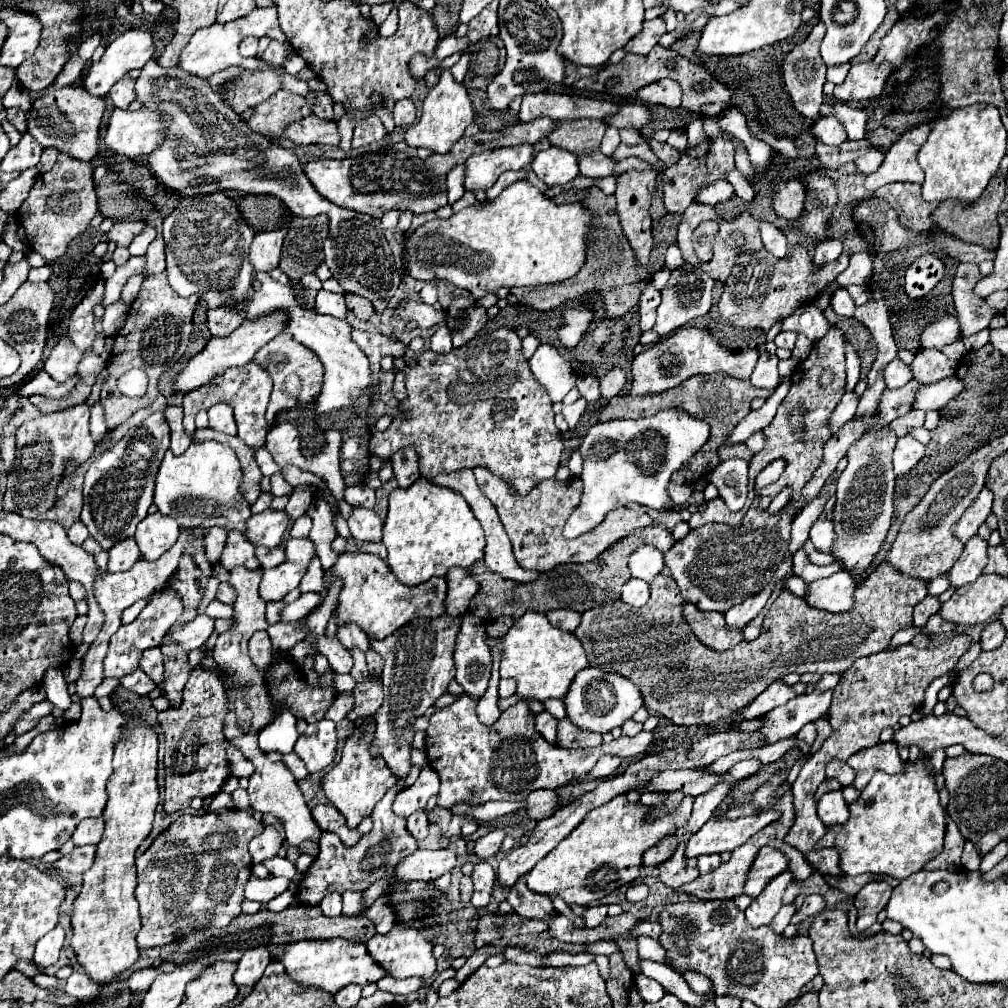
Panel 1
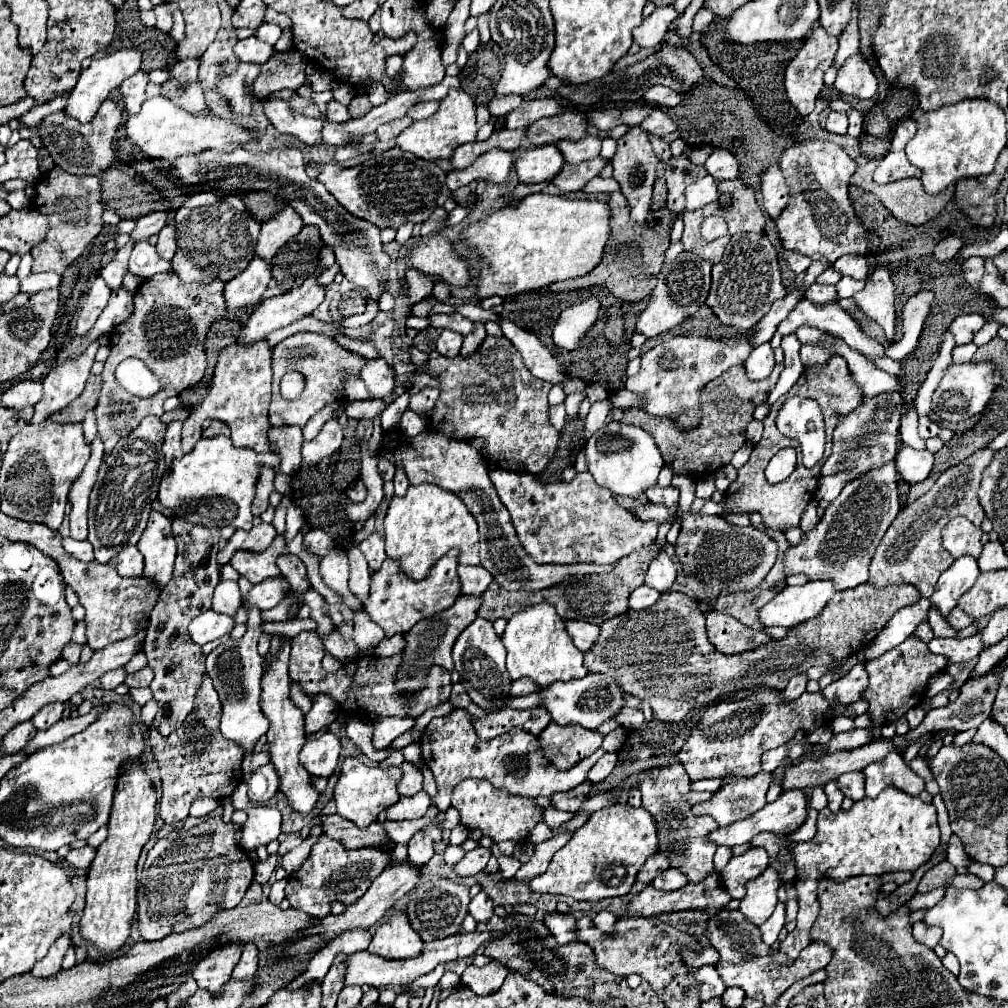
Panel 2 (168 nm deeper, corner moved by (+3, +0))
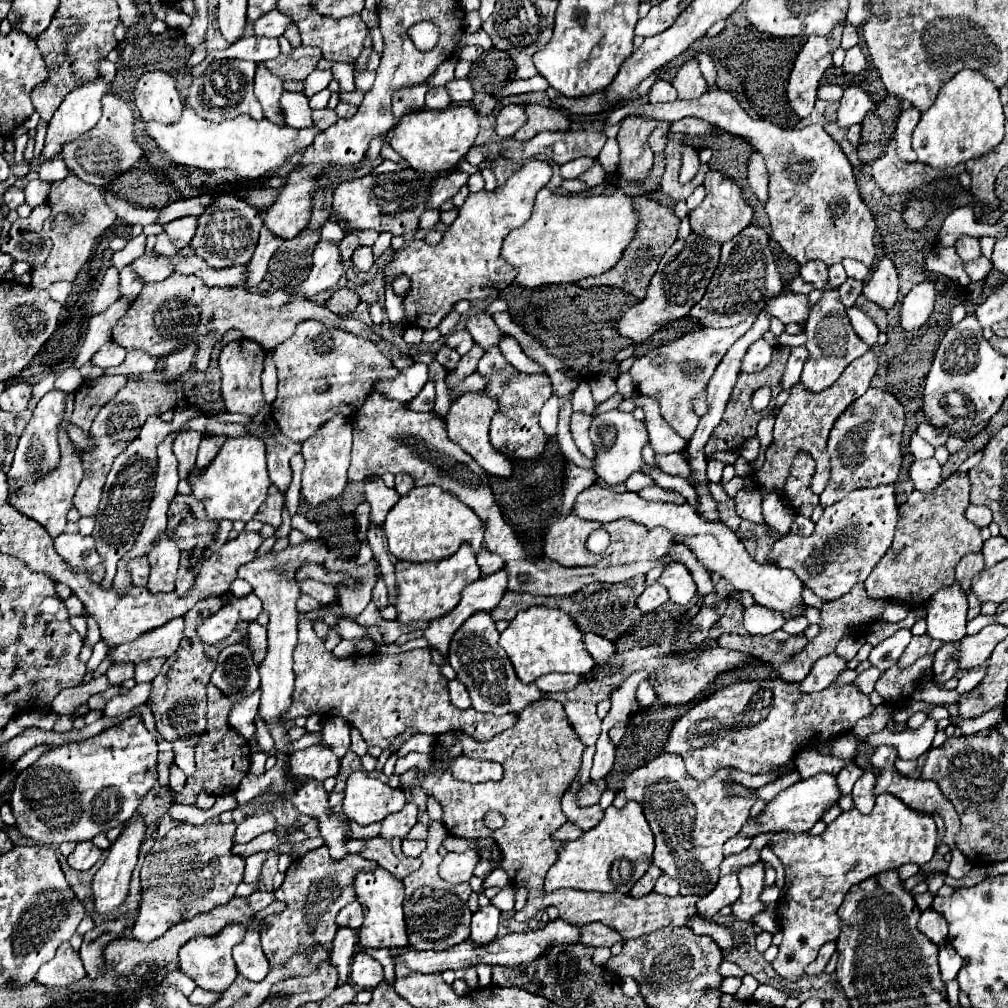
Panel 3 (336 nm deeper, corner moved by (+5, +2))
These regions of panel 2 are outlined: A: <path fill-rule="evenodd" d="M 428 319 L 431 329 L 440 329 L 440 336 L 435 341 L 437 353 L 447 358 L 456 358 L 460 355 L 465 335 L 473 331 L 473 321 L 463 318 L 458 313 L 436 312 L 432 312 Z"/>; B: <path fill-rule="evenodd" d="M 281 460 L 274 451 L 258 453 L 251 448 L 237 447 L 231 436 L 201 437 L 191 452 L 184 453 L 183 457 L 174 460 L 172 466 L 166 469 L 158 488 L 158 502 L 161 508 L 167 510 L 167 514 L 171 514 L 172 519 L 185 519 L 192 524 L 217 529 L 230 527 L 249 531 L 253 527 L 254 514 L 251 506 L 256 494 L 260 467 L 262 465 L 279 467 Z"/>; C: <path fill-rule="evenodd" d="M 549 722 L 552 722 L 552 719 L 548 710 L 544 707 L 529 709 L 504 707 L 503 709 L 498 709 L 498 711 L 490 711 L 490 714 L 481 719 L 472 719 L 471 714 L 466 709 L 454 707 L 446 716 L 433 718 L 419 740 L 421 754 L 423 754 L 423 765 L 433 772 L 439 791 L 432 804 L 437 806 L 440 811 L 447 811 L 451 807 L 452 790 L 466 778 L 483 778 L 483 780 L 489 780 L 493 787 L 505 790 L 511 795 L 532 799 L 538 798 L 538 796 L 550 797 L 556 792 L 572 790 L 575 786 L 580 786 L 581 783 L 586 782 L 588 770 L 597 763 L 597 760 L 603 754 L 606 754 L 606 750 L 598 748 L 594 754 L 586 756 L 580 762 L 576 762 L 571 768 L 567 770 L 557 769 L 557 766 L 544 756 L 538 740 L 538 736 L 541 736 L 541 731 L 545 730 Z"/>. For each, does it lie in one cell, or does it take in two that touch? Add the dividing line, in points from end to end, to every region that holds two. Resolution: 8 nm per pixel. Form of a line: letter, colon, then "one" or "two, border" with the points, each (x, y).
A: two, border (440, 331), (445, 328), (452, 329), (463, 337)
B: one
C: two, border (473, 719), (474, 732), (482, 740), (499, 736), (514, 727), (537, 736)

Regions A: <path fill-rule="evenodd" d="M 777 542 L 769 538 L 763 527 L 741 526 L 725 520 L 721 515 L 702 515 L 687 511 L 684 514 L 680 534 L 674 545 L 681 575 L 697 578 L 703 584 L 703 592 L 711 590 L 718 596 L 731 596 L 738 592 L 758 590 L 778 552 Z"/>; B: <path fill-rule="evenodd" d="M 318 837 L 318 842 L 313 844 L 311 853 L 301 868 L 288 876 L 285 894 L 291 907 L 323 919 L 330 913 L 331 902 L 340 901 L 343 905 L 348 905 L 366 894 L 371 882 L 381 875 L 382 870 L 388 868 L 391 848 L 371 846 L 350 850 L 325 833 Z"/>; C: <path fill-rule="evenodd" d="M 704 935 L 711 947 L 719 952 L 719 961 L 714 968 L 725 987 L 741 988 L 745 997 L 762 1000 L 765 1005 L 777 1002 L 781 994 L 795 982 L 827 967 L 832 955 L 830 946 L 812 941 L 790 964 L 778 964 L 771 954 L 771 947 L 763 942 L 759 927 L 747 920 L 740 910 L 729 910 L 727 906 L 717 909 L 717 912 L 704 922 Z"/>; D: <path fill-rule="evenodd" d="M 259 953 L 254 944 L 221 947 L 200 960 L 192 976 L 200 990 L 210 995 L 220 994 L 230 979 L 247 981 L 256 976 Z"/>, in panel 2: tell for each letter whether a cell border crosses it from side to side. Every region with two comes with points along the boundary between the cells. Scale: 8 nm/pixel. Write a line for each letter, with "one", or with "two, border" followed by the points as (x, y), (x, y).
A: one
B: one
C: one
D: two, border (244, 945), (239, 959), (232, 967), (231, 978)

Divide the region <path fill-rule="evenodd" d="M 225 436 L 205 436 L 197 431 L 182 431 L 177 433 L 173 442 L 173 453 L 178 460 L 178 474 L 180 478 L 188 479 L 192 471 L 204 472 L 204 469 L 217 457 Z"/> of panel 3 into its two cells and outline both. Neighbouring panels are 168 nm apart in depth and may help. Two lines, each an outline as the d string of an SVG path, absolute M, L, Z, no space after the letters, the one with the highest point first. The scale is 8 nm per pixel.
M197 431L177 433L172 449L178 460L178 474L181 479L188 479L188 476L196 469L196 456L201 439L202 434Z
M205 436L200 441L198 454L196 456L196 473L204 472L204 469L217 457L223 443L225 443L225 436Z

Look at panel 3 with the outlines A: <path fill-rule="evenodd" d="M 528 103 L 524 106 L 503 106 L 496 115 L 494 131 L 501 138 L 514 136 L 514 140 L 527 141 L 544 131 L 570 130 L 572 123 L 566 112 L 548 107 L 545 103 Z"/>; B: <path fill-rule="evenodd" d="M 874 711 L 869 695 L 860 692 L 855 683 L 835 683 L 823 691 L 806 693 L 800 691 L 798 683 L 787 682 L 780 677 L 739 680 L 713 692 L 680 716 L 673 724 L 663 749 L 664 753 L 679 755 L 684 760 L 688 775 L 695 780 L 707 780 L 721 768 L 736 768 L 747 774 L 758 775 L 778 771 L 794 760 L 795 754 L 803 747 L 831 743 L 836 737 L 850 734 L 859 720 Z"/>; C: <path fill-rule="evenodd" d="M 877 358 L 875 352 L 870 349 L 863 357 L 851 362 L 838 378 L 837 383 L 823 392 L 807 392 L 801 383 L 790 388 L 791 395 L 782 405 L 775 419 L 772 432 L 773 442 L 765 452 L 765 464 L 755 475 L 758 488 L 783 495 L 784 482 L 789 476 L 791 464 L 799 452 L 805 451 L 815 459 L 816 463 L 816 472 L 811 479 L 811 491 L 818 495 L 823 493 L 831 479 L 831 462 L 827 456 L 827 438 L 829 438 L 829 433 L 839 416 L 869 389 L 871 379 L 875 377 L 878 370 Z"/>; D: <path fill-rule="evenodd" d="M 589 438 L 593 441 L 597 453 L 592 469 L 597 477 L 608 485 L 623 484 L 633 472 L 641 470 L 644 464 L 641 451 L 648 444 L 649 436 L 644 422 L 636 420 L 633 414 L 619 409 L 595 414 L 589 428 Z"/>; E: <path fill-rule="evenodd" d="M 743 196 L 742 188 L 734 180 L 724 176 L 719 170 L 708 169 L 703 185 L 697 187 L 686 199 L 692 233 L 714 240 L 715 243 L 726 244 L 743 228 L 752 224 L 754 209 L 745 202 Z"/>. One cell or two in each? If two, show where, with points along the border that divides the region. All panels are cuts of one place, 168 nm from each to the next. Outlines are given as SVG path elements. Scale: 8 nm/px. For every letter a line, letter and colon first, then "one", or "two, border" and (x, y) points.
A: two, border (524, 106), (523, 111), (526, 115), (526, 121), (514, 135)
B: one
C: one
D: one
E: two, border (703, 185), (705, 190), (704, 197), (690, 211)

